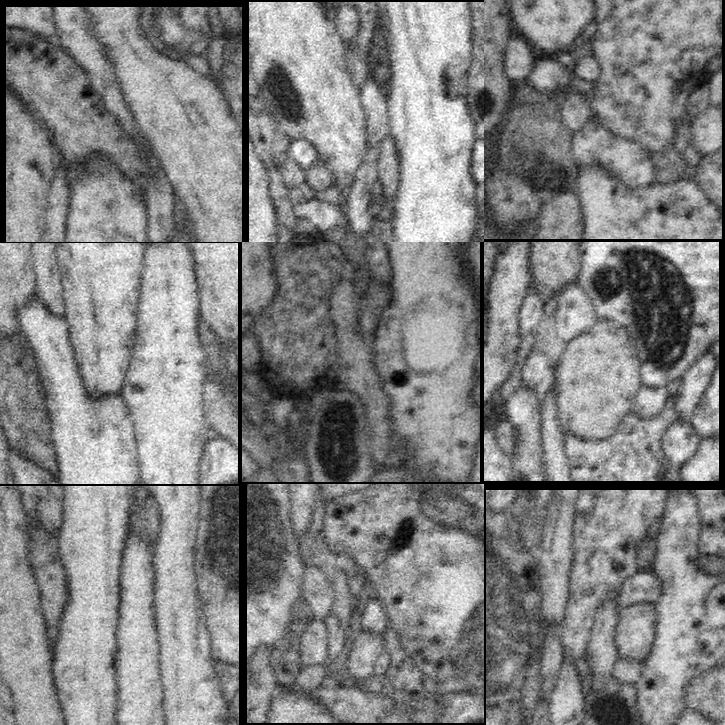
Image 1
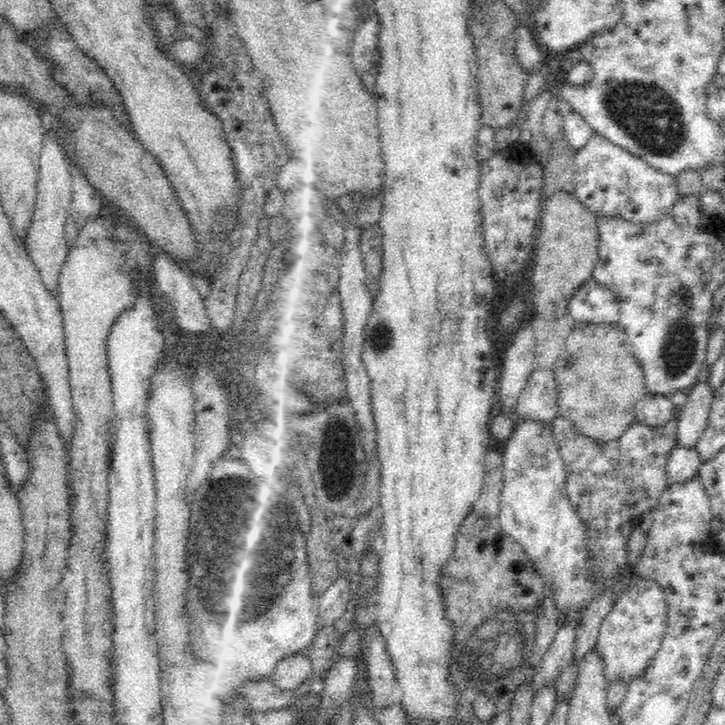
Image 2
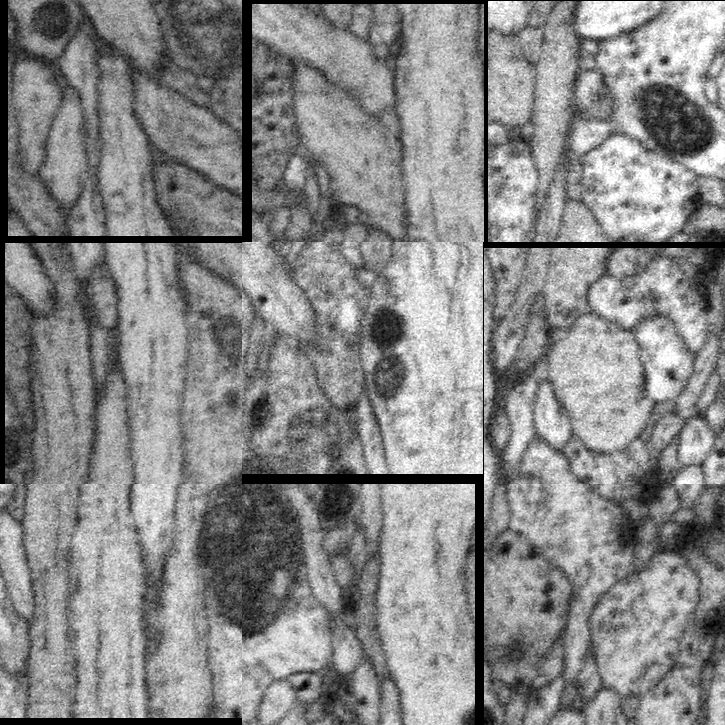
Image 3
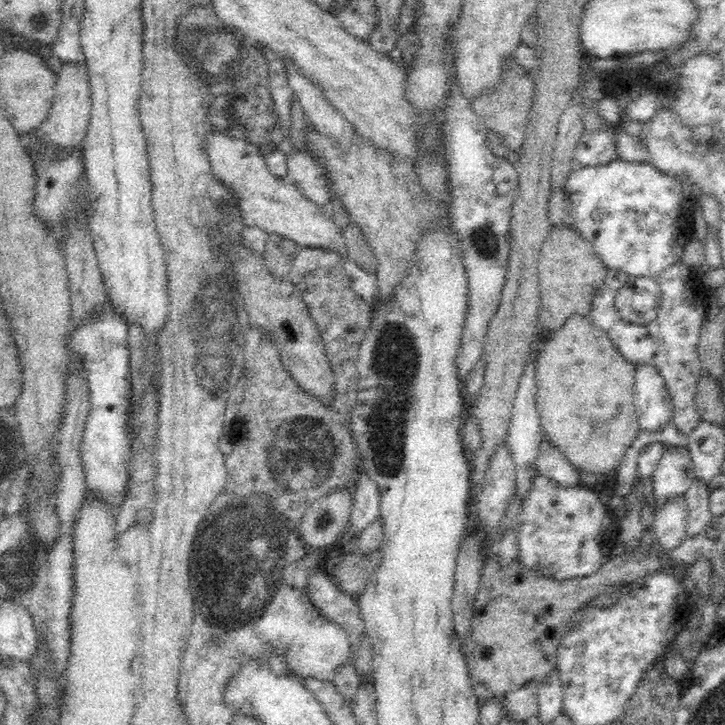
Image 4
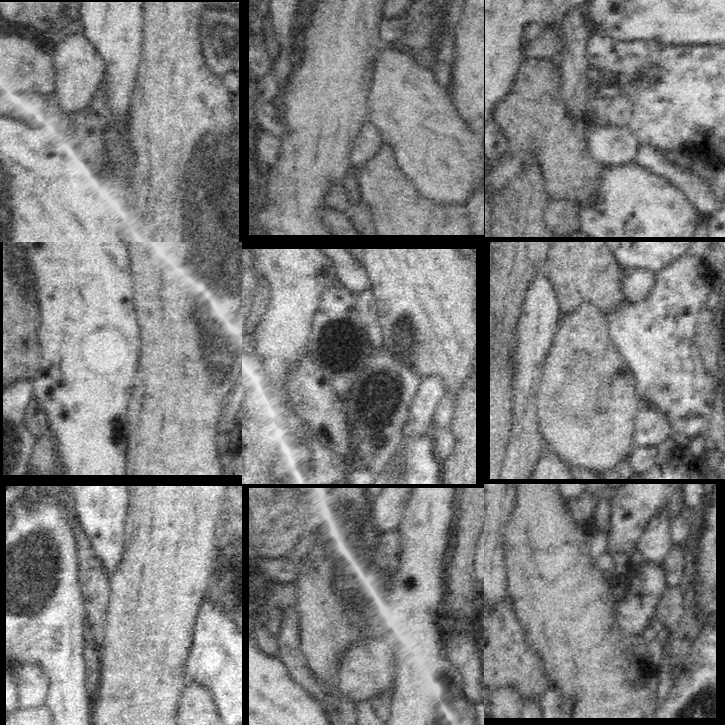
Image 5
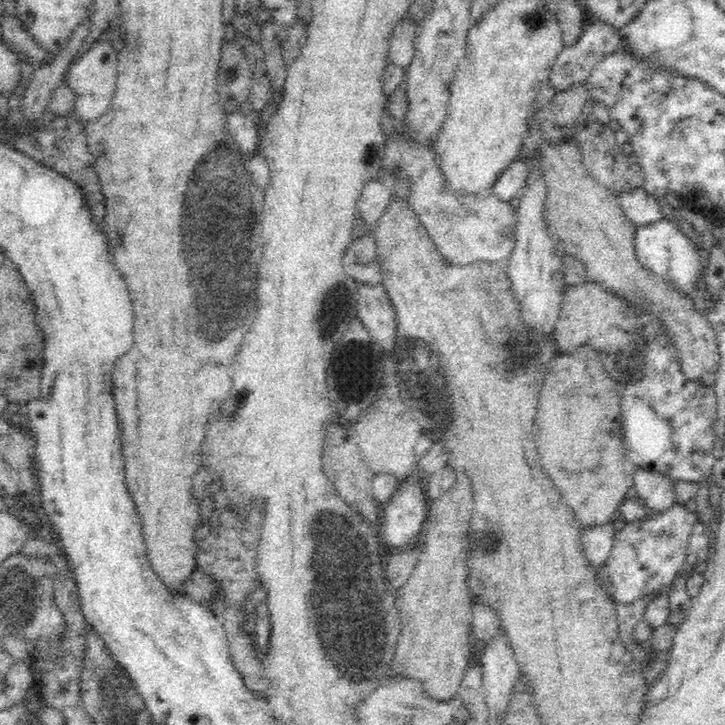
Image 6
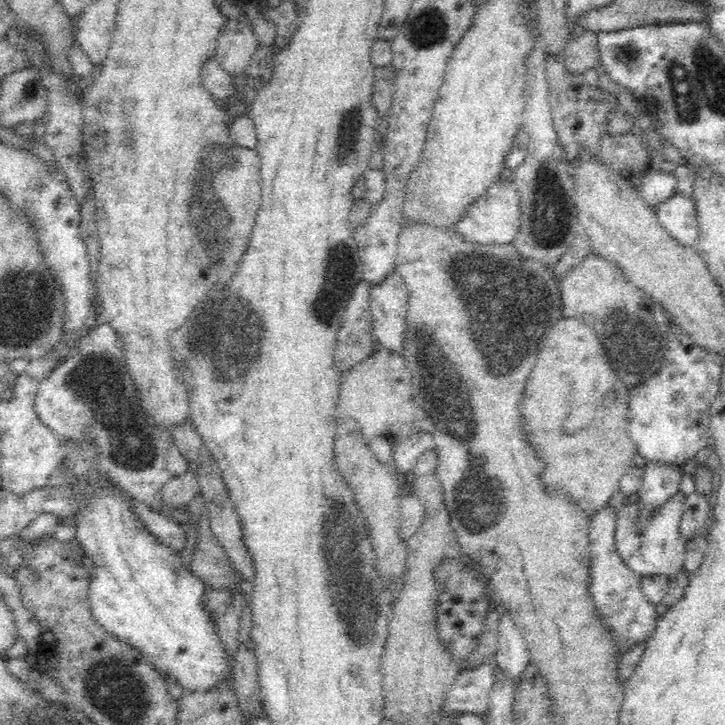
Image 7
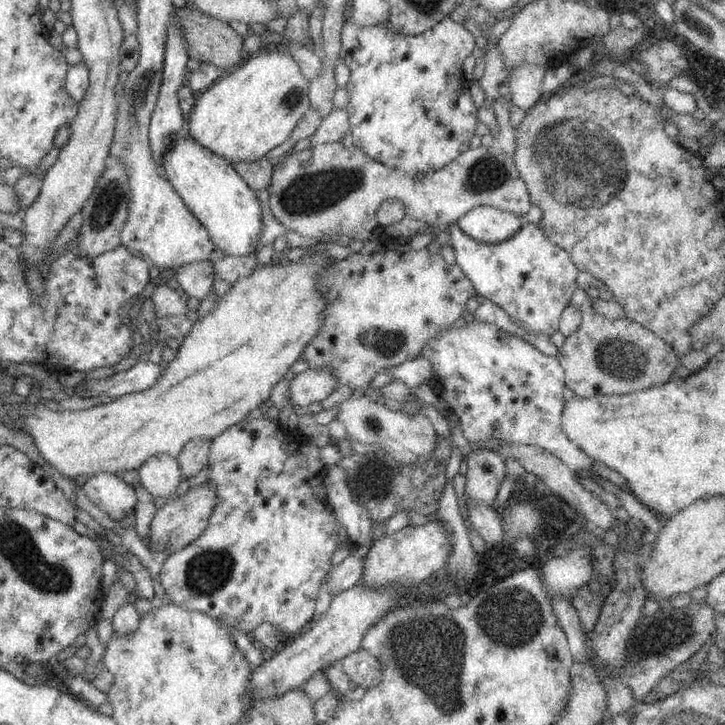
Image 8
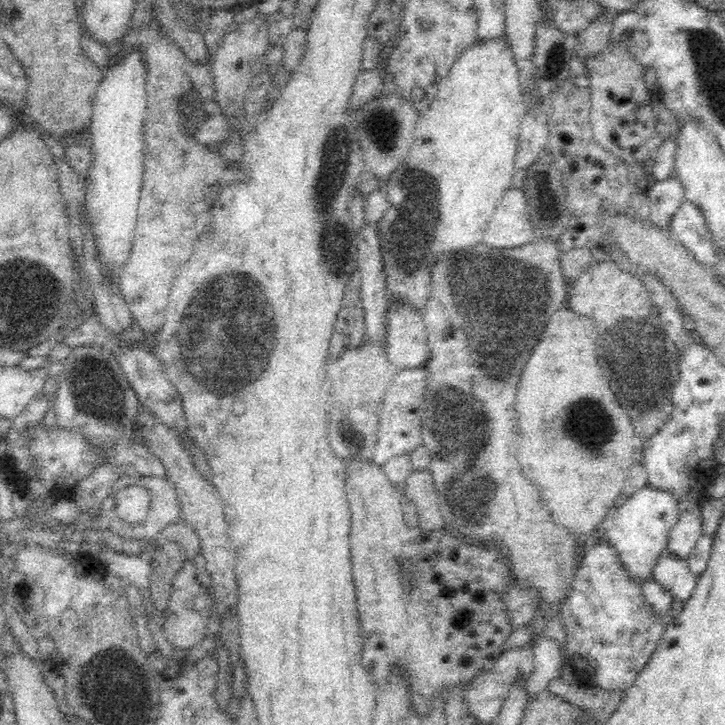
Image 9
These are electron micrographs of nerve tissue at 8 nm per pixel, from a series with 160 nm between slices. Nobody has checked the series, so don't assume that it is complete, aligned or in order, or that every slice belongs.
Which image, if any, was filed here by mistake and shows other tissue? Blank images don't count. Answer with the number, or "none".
8

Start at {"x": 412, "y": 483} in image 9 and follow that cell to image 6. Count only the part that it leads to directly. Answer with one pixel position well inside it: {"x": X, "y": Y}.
{"x": 435, "y": 611}

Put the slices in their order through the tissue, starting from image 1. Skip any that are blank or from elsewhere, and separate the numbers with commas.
1, 2, 3, 4, 5, 6, 7, 9

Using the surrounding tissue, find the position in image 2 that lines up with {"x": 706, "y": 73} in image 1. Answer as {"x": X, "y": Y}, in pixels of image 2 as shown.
{"x": 710, "y": 69}

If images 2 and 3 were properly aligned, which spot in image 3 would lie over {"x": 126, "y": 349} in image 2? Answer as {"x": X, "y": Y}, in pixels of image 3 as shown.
{"x": 141, "y": 343}

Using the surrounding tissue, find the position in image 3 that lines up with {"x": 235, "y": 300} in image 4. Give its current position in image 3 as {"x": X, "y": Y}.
{"x": 243, "y": 287}

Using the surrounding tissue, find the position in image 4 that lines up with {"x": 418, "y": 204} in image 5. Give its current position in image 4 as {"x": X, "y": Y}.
{"x": 415, "y": 216}

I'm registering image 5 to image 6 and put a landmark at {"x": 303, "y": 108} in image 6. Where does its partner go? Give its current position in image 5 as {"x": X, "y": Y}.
{"x": 304, "y": 65}

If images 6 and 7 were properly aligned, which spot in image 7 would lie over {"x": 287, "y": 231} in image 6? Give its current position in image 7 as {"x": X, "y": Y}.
{"x": 286, "y": 200}

